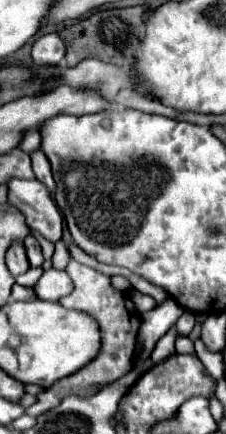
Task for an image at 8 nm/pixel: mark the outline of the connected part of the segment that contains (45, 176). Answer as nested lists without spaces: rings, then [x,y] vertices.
[[[33,150],[29,156],[31,156],[31,164],[33,164],[35,178],[39,182],[43,182],[53,192],[55,190],[55,182],[53,182],[53,176],[51,176],[51,164],[49,164],[47,156],[41,150]]]

